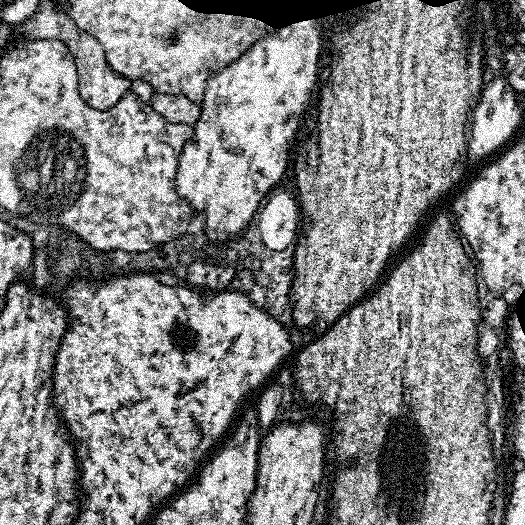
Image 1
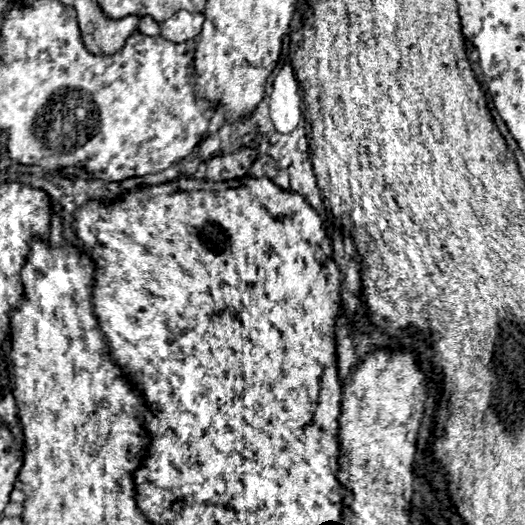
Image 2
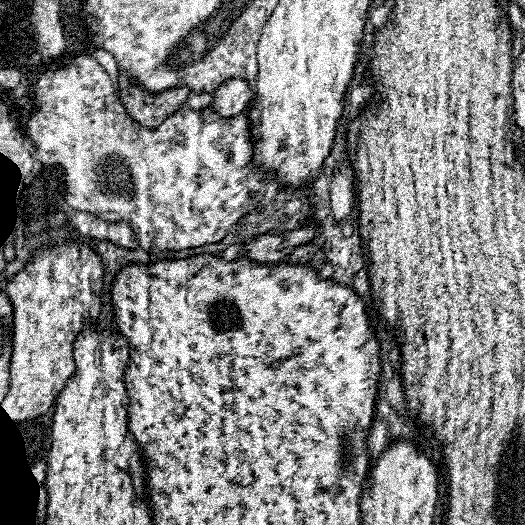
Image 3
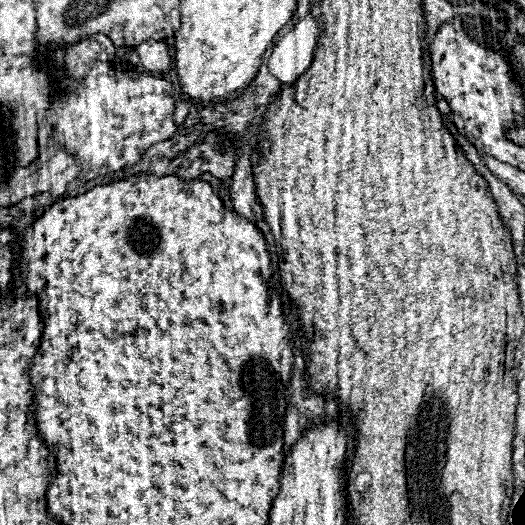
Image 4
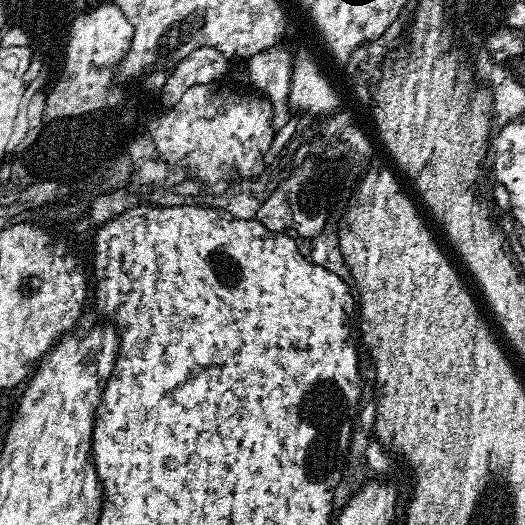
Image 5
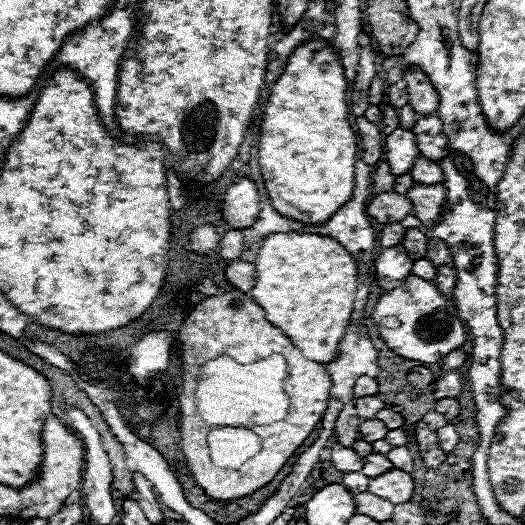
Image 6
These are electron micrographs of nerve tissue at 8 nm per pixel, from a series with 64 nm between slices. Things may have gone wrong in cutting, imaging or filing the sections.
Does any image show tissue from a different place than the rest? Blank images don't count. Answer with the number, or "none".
6

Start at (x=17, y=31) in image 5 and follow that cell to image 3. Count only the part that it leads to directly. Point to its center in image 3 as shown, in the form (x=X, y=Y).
(x=8, y=79)

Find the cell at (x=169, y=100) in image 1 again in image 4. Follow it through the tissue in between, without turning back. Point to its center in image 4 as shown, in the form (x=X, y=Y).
(x=156, y=56)

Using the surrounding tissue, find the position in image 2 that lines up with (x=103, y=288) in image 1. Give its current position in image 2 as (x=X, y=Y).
(x=124, y=216)

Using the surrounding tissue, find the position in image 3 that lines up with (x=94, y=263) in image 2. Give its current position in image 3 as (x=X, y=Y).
(x=129, y=338)

